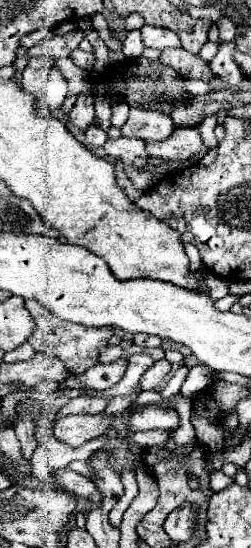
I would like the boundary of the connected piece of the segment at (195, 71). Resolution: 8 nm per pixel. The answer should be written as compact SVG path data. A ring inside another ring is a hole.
M170 48L162 50L160 62L166 66L172 66L182 78L198 78L198 80L212 78L212 70L206 68L206 62L200 56L190 54L182 48L178 48L178 50L180 50L178 54L170 54Z

